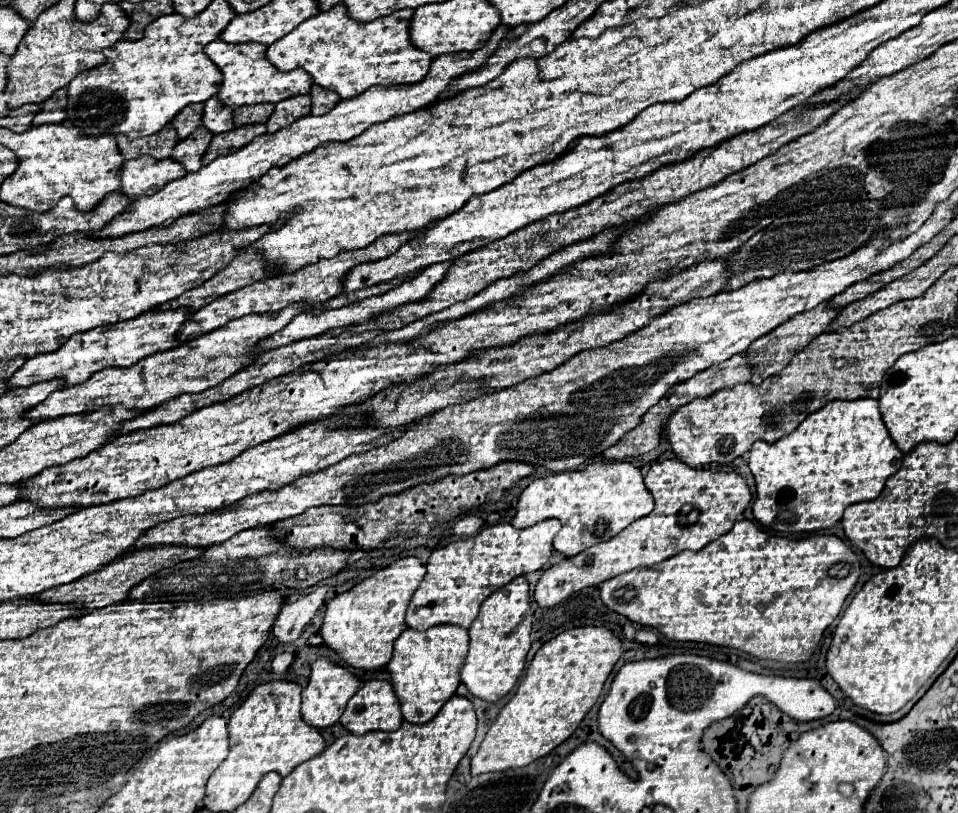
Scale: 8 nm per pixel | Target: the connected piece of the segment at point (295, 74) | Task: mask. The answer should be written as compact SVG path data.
M216 39L206 45L206 55L218 65L218 69L224 75L222 85L218 87L218 97L222 103L226 103L230 109L238 109L244 105L256 105L256 103L278 103L288 97L310 93L312 77L308 77L302 69L292 71L280 71L276 69L268 57L266 57L266 45L256 43L242 43L242 45L230 45L222 39Z

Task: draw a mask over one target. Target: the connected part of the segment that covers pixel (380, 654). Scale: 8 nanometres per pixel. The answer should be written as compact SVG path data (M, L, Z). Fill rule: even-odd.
M404 557L376 571L372 577L354 585L350 591L336 595L326 609L320 635L324 645L340 655L344 663L356 669L384 667L392 657L394 641L406 629L406 607L426 575L426 567L418 557Z

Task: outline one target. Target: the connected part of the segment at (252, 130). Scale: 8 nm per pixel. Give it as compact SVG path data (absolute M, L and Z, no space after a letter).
M244 125L244 129L234 129L228 133L220 133L214 135L208 153L202 157L202 165L208 165L210 161L214 161L220 155L228 155L238 151L240 147L248 145L254 137L266 133L266 125Z

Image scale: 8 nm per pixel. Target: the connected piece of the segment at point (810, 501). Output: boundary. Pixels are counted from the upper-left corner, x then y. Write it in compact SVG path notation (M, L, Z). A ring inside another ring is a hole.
M876 399L832 401L808 415L790 435L784 435L776 443L756 441L750 449L748 467L756 479L756 499L752 505L754 519L768 533L812 533L828 529L842 519L848 505L876 499L890 475L902 467L904 453L890 439L886 425L878 413Z

